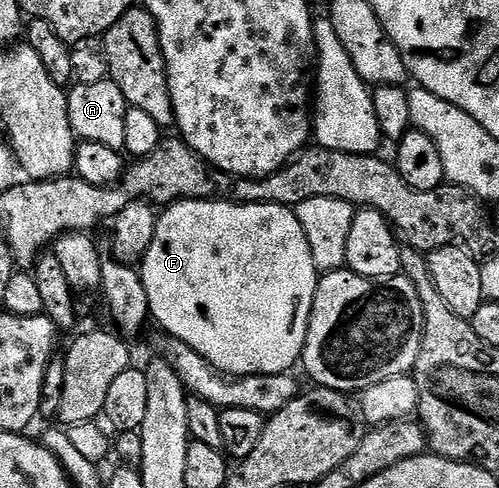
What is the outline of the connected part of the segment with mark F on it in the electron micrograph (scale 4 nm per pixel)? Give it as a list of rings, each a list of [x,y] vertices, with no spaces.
[[[177,201],[176,204],[167,206],[159,214],[156,230],[154,231],[154,239],[150,243],[150,247],[146,251],[142,262],[142,276],[144,286],[146,287],[146,295],[150,299],[150,317],[153,322],[157,321],[162,328],[168,332],[169,338],[186,343],[194,351],[198,351],[198,355],[202,355],[208,362],[220,370],[225,375],[232,377],[245,377],[246,375],[274,375],[275,373],[289,372],[293,367],[292,364],[299,362],[304,355],[304,344],[306,343],[306,335],[308,334],[308,324],[310,323],[310,311],[314,307],[314,295],[316,294],[316,283],[318,280],[318,270],[314,263],[314,255],[310,255],[310,243],[306,239],[306,231],[302,231],[302,223],[298,223],[295,212],[286,205],[238,205],[230,201]]]

